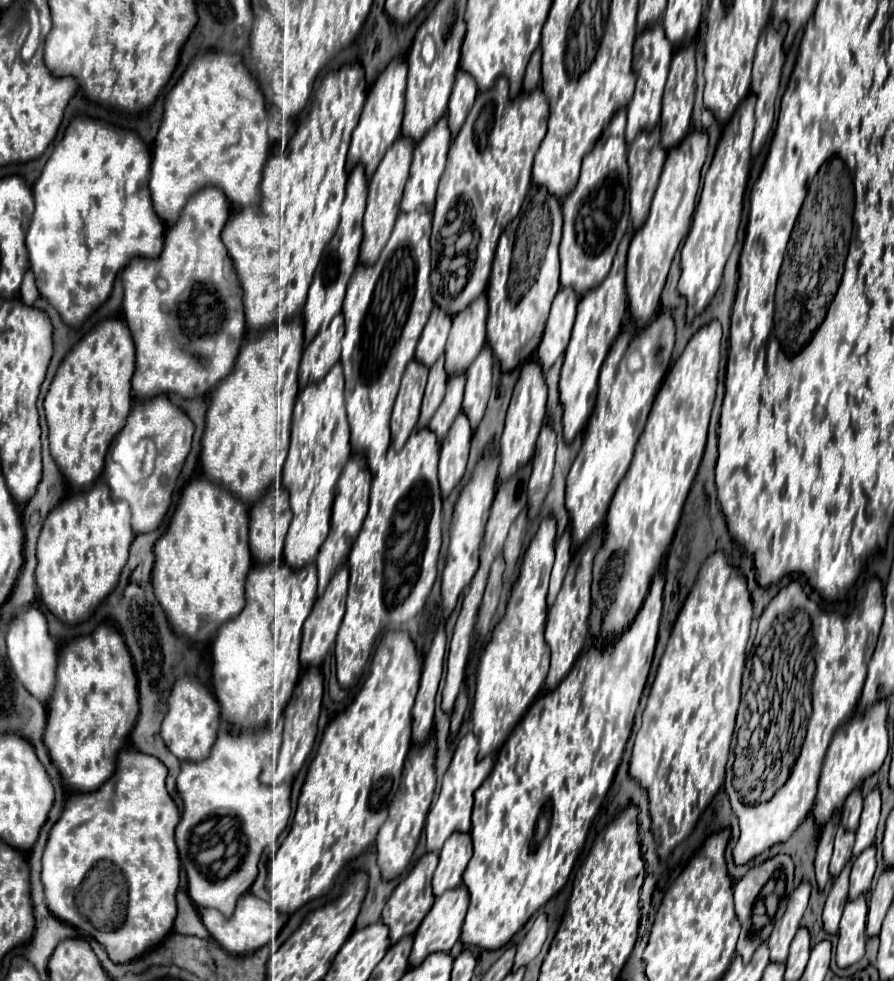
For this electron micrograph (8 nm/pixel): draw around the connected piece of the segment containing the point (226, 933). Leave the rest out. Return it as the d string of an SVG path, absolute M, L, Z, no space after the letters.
M244 893L238 899L236 911L234 911L234 915L230 919L222 917L216 909L202 909L200 911L200 917L202 917L202 923L206 925L208 933L216 939L216 943L224 951L228 951L230 955L246 955L246 953L254 953L254 951L262 949L264 945L268 945L272 941L272 937L278 935L280 929L286 923L286 917L284 915L282 915L282 919L276 919L275 916L280 912L274 914L272 907L266 902L270 904L270 895L268 895L268 899L258 899L252 893Z

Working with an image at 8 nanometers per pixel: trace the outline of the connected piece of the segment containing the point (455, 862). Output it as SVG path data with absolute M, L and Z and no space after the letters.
M454 833L440 851L440 863L436 867L432 889L440 897L444 891L462 885L462 873L472 857L472 839L468 833Z

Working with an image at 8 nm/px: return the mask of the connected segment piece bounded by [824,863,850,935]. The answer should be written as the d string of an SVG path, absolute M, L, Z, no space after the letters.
M850 863L842 869L840 877L834 879L834 885L830 889L830 895L826 899L824 907L824 931L826 933L838 933L838 923L848 899L848 875L850 875Z

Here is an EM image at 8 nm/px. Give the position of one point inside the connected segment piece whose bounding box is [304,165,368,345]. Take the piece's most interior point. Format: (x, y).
(327, 291)

